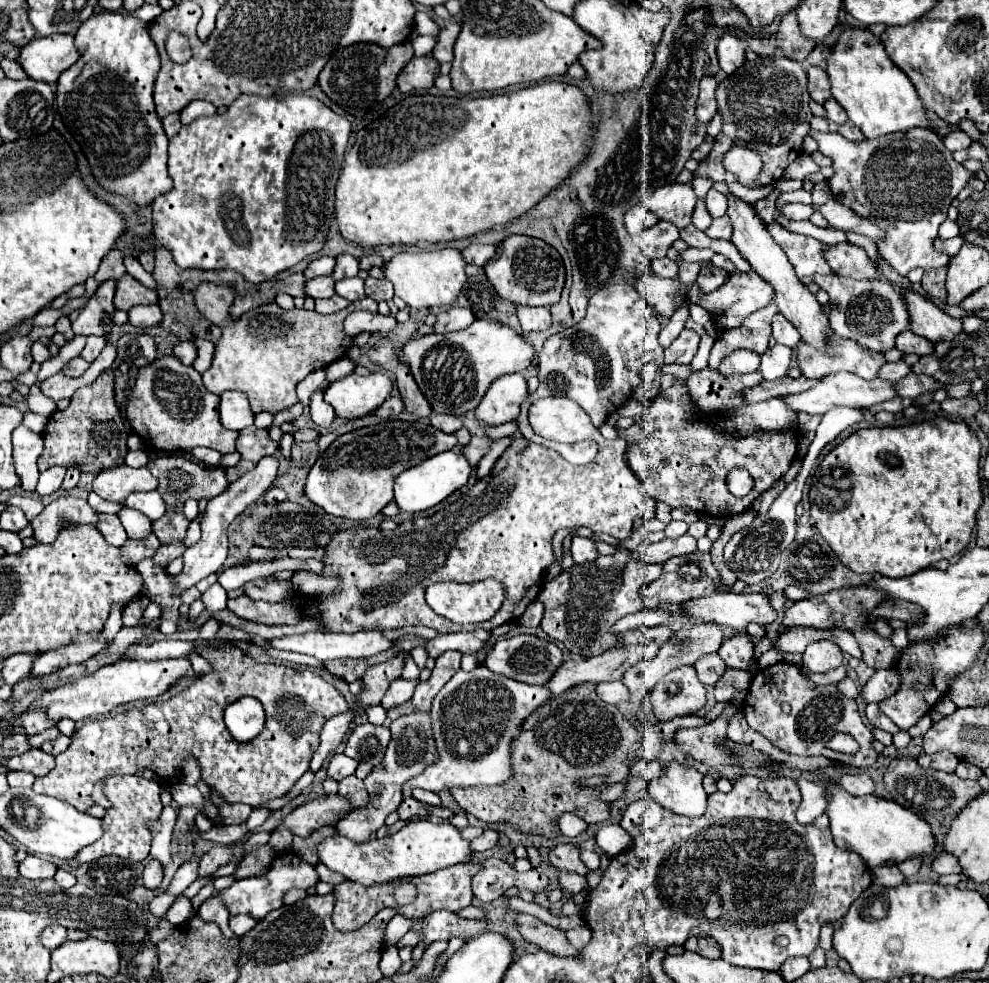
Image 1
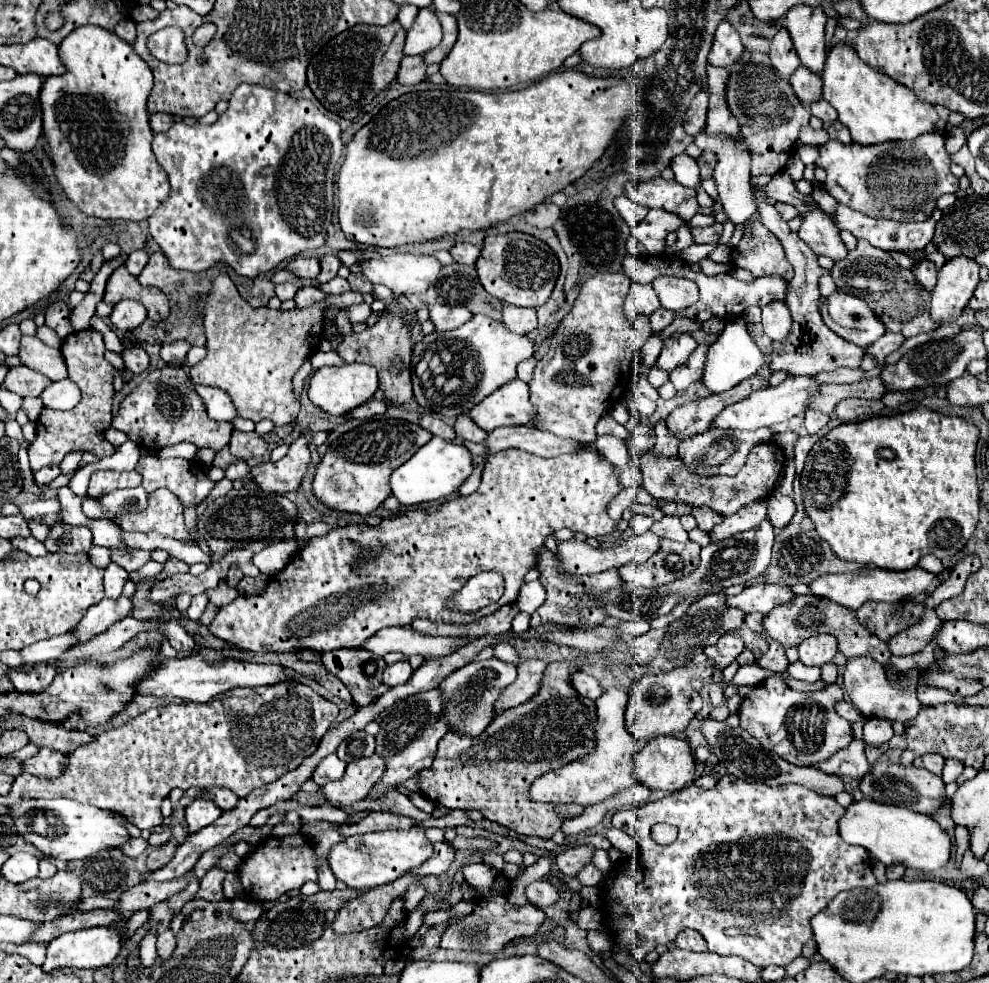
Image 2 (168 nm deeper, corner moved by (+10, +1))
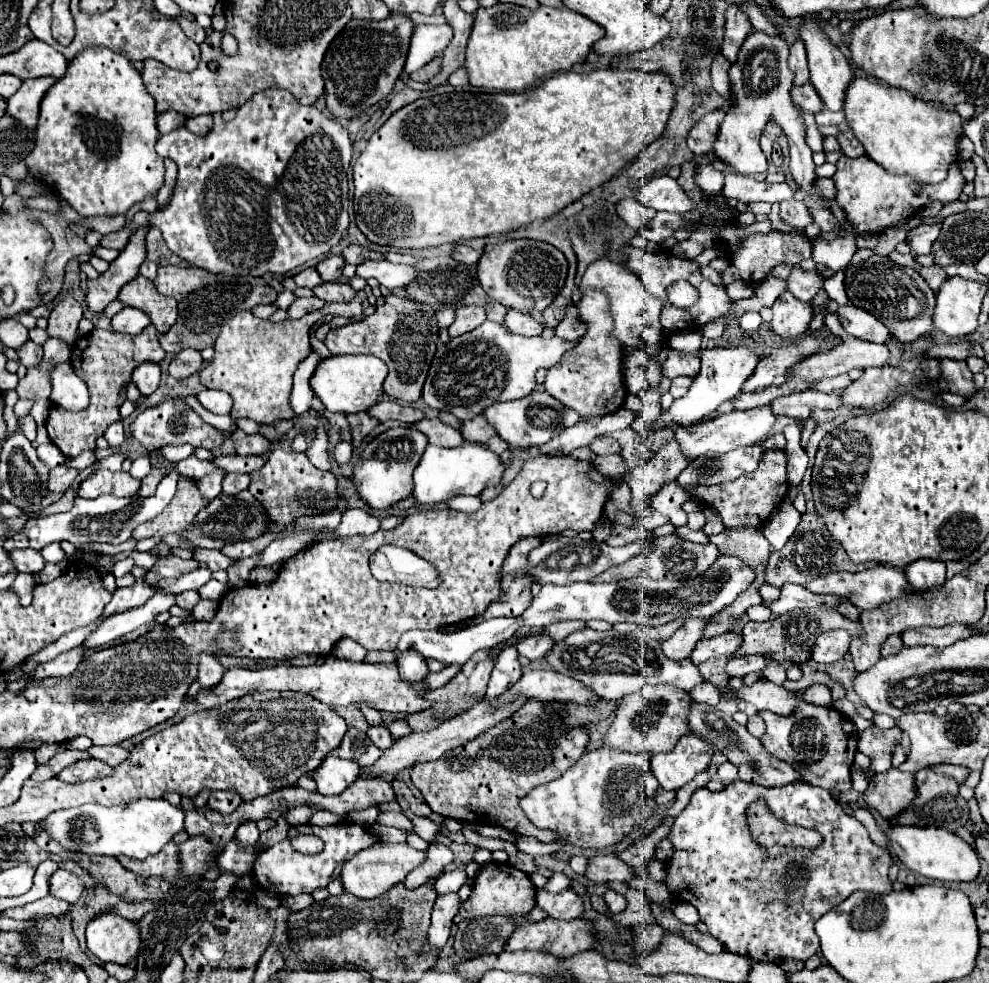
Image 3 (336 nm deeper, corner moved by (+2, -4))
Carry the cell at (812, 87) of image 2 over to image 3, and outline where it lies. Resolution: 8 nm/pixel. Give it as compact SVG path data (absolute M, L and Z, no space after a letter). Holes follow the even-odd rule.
M806 83L806 85L800 85L800 87L794 87L792 91L790 91L790 95L792 95L792 101L798 105L798 107L802 107L804 111L808 111L808 113L812 113L812 115L816 115L818 111L822 111L822 99L818 97L818 93L814 91L814 87L810 85L810 83Z

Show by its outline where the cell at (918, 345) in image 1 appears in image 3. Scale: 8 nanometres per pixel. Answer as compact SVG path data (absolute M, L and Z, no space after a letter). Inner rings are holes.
M828 312L824 319L825 326L835 335L842 338L842 343L838 347L832 347L828 351L816 353L800 363L796 363L796 367L792 367L792 371L788 373L788 377L798 377L802 381L810 381L810 379L822 379L822 377L836 377L842 373L848 373L852 367L882 367L888 363L888 347L886 345L878 345L878 343L864 343L862 339L856 339L848 334L842 328L836 313Z

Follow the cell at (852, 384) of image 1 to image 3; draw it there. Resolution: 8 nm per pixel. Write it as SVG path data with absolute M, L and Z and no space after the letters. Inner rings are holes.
M764 405L758 409L750 409L750 411L730 411L730 413L714 417L714 419L708 419L700 425L678 427L676 439L678 439L684 455L690 461L694 461L694 459L700 459L706 455L722 455L722 453L728 453L728 451L738 449L738 447L756 445L770 435L770 429L774 423L776 423L776 415L770 411L768 405Z

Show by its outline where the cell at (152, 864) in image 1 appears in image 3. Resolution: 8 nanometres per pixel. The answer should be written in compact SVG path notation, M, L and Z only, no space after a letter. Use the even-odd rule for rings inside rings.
M190 837L180 845L180 867L184 875L202 875L206 879L216 879L220 875L220 867L214 859L218 847L206 837Z

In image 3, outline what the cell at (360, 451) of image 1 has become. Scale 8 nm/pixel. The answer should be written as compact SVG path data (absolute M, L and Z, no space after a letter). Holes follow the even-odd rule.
M396 427L366 445L362 451L362 461L354 469L354 485L360 497L372 509L388 509L392 503L398 503L412 495L412 473L426 449L426 435L414 427Z

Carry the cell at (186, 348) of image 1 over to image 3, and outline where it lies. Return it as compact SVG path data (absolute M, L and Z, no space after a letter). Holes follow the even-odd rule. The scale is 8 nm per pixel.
M182 349L178 355L174 355L168 373L174 379L186 379L186 377L190 377L192 373L196 373L200 369L202 369L200 351L196 351L196 349Z

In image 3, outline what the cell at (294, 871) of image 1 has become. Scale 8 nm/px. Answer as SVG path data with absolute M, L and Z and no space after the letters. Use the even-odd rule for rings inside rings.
M338 823L338 825L330 825L330 827L296 825L296 827L290 827L288 835L290 835L290 837L284 839L282 843L276 843L276 845L264 849L264 851L258 855L256 863L254 863L254 875L256 875L258 883L260 883L260 887L264 887L264 877L266 877L266 891L270 891L270 893L274 893L274 895L278 895L278 893L282 893L282 895L300 895L300 893L312 893L312 891L318 889L318 887L326 887L330 881L334 881L336 877L340 877L340 871L342 871L342 863L344 863L344 861L348 861L348 859L350 859L352 855L356 855L358 851L368 849L368 847L372 847L374 843L378 843L378 839L372 835L370 829L360 827L360 825L356 825L356 823ZM306 833L312 833L312 835L316 835L316 837L320 837L320 839L324 841L324 849L322 849L318 855L300 855L300 853L290 845L290 837L294 837L294 835L306 835Z

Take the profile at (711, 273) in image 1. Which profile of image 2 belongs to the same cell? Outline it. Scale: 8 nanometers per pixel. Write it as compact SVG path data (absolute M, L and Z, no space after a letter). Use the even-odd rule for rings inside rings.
M704 258L704 260L700 260L698 264L700 264L702 272L708 274L708 276L716 276L716 274L720 274L720 272L728 272L728 270L730 270L730 264L716 264L716 262L712 262L710 258Z

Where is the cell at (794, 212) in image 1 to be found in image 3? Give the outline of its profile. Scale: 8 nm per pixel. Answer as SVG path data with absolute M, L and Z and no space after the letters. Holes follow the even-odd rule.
M796 199L780 203L780 217L784 219L784 223L788 223L794 229L804 229L806 225L812 223L812 215L808 215L808 207L804 207L804 203Z

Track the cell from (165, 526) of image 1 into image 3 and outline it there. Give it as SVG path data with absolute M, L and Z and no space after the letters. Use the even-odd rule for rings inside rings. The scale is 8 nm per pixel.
M180 475L176 495L168 503L168 507L156 519L136 527L132 538L139 541L152 537L156 533L182 533L184 529L188 529L196 513L206 505L208 505L208 499L202 497L202 493L196 487L196 481Z

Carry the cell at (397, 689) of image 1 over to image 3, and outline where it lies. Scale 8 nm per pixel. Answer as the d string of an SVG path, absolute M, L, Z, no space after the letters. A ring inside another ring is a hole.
M400 651L398 653L398 669L404 681L422 681L428 675L428 665L422 655L416 651Z

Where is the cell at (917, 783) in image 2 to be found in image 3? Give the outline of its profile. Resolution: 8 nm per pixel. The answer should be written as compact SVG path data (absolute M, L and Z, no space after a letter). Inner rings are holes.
M892 767L886 773L874 775L870 779L862 799L870 809L876 809L882 817L892 819L912 803L914 795L914 775Z

